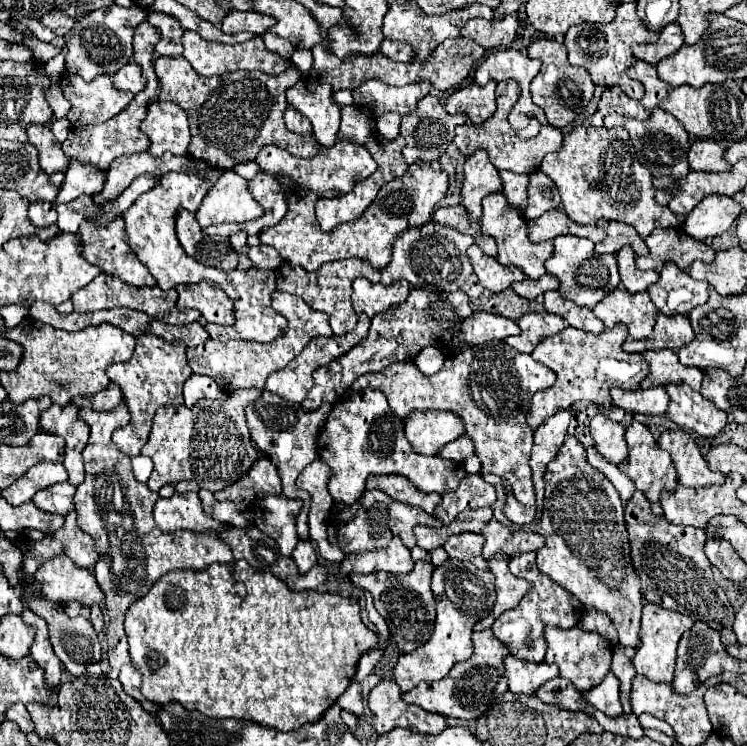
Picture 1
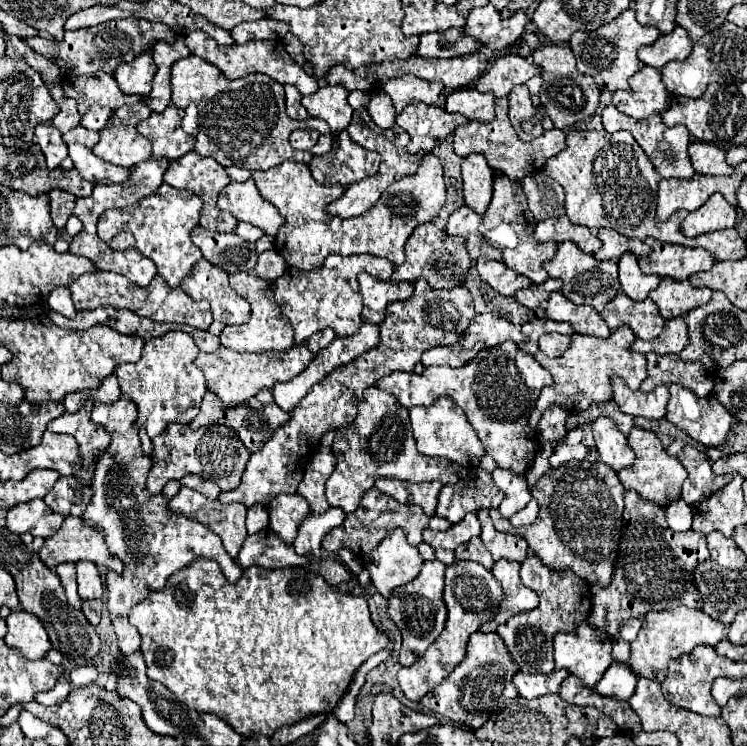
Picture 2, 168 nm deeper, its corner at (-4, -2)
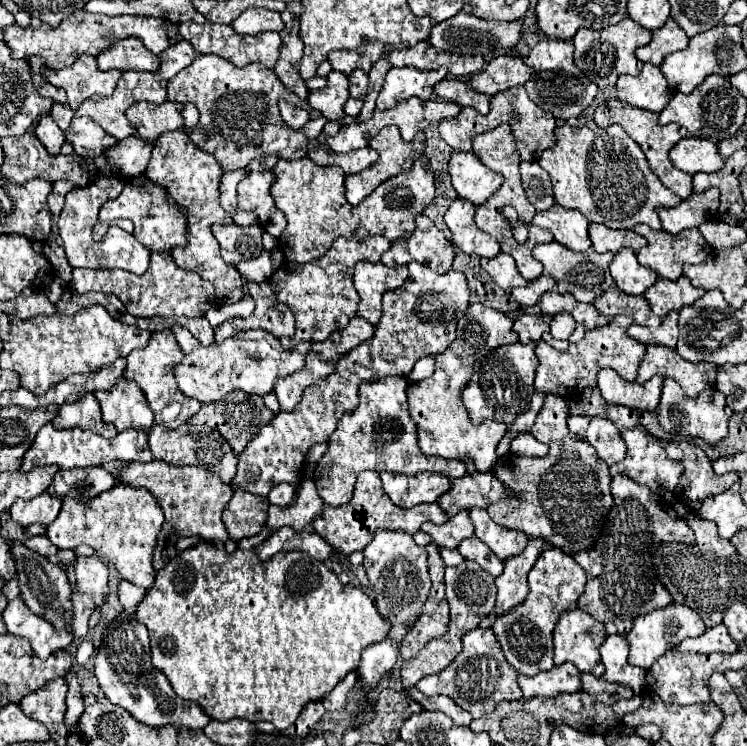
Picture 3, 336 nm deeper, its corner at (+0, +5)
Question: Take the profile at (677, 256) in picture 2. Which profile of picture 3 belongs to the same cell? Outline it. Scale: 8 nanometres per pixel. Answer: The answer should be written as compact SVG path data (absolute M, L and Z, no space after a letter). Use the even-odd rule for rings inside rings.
M635 226L633 230L647 238L647 246L637 252L639 264L651 268L661 278L667 278L667 280L677 280L683 274L683 264L687 264L687 262L699 264L699 262L703 262L711 254L711 246L699 234L697 228L689 228L689 230L683 230L679 234L669 234L669 232L663 232L663 230L657 232L657 230L651 230L649 226Z

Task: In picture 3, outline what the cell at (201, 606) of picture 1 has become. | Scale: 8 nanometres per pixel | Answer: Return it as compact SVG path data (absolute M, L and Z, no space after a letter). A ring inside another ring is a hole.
M199 542L199 544L179 552L163 570L159 570L153 588L147 590L145 598L139 602L135 616L149 630L153 666L159 668L169 678L173 690L183 700L197 702L203 708L203 712L207 712L209 718L219 720L219 722L227 722L231 718L245 718L251 722L267 720L277 730L289 728L307 702L325 698L327 692L331 692L345 678L347 672L351 672L359 666L361 652L367 646L385 640L387 632L389 632L389 622L385 618L381 618L373 600L361 588L355 588L351 584L347 584L347 586L341 584L333 570L329 570L323 562L311 558L309 554L305 554L305 552L279 552L273 558L269 558L267 562L259 562L251 550L235 550L233 554L227 554L225 550L219 550L211 542Z

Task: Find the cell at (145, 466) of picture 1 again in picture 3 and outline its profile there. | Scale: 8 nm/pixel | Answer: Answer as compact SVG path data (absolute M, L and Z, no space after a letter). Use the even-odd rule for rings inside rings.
M45 424L39 432L35 442L31 444L31 448L27 450L25 458L21 460L19 470L21 472L29 472L31 468L37 466L47 466L47 464L55 464L61 470L69 470L69 468L85 468L85 466L101 466L105 462L111 460L123 460L123 462L151 462L153 454L148 444L148 434L143 430L129 429L121 434L117 434L113 440L105 440L93 432L87 430L79 430L79 428L69 428L69 430L55 430L51 424Z

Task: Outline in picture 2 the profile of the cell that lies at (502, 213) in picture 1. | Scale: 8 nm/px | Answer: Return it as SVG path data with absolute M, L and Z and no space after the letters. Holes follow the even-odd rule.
M497 175L493 183L493 199L481 219L479 233L487 239L487 243L491 243L491 247L501 249L503 261L509 269L529 277L533 283L543 283L549 277L547 271L543 269L543 261L553 259L557 251L557 243L555 241L539 243L533 237L533 229L535 229L535 219L527 207L521 183L511 181L507 175Z

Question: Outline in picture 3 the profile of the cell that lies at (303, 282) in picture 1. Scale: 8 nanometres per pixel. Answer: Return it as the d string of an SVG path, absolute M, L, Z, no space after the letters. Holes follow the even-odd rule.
M373 236L361 242L337 238L323 258L317 258L307 264L295 264L285 260L281 268L269 278L269 284L277 300L287 304L295 316L295 336L281 338L281 346L291 350L299 342L307 342L307 340L321 342L331 332L341 330L343 324L355 318L359 306L359 294L353 288L353 266L359 260L379 262L381 254L387 252L389 246L391 244L383 236Z

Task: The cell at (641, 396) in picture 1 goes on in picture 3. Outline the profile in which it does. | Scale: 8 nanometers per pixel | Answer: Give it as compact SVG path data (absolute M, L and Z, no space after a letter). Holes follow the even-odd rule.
M603 368L597 374L597 380L601 382L599 390L609 404L621 404L637 410L655 410L659 404L663 376L653 376L645 384L637 384L637 382L623 380L611 368Z

